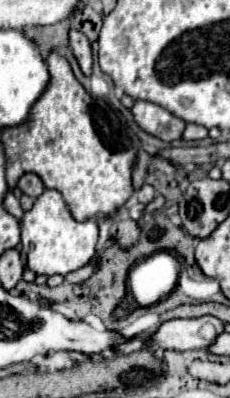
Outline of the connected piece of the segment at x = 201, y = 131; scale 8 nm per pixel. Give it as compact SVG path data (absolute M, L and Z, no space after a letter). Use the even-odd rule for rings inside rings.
M187 124L185 128L185 134L183 134L183 140L201 140L201 138L207 138L207 128L205 126L199 126L199 124Z

